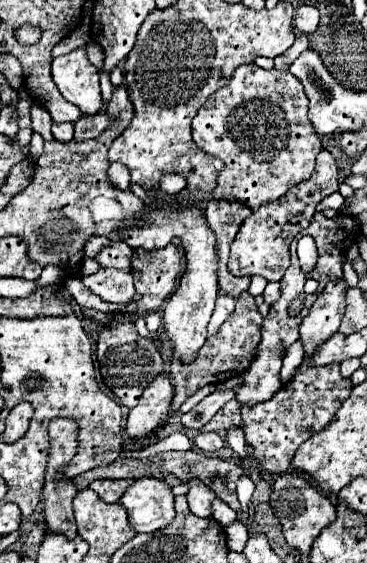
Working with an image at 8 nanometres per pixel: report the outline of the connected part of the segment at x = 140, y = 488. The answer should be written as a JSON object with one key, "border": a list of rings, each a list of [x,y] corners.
{"border":[[[141,478],[133,482],[121,496],[121,504],[127,508],[129,526],[137,534],[153,534],[175,518],[171,486],[163,480]]]}

